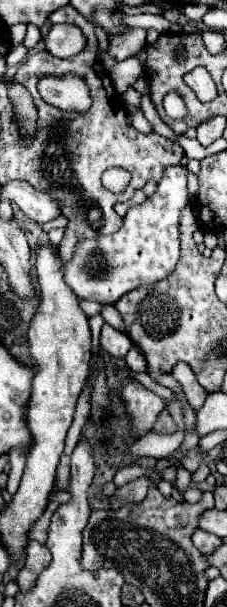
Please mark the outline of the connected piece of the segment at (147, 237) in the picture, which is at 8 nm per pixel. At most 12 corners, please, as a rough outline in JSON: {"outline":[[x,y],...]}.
{"outline":[[169,166],[121,232],[83,240],[65,282],[115,304],[179,260],[187,168]]}

